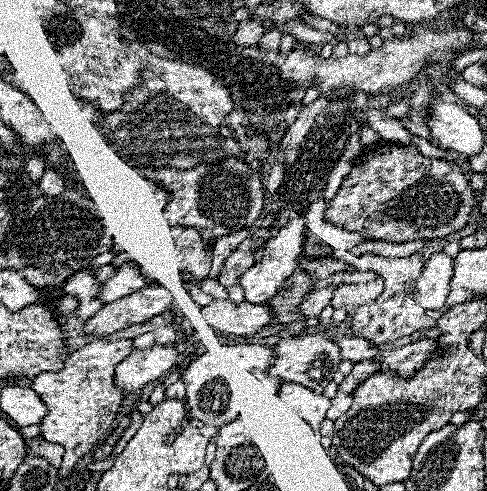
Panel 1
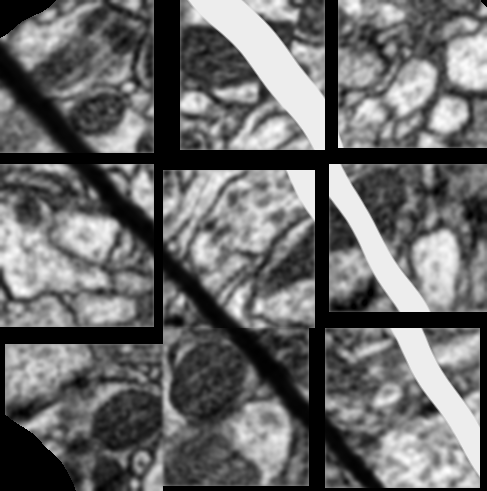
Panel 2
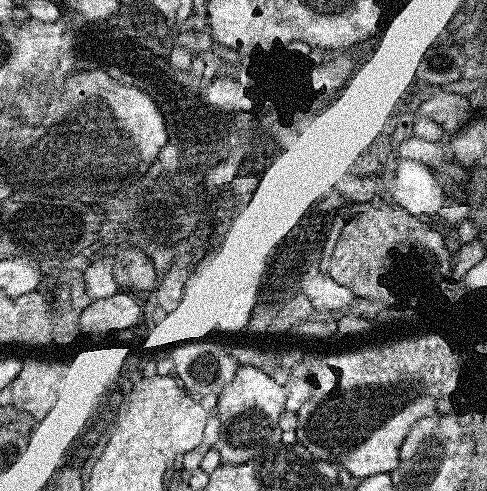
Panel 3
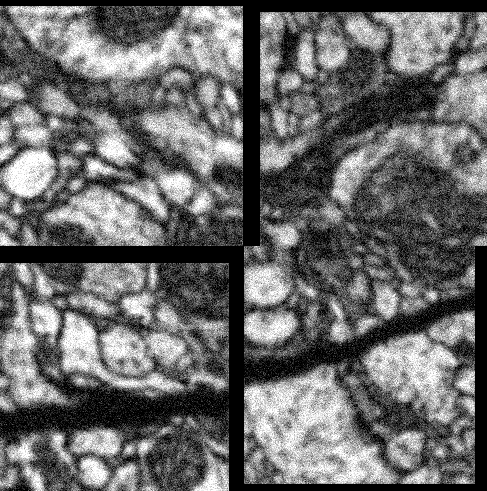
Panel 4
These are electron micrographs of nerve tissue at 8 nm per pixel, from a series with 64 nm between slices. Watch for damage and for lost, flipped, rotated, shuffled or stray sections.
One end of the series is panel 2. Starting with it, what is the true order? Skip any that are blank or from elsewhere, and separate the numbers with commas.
2, 1, 3, 4

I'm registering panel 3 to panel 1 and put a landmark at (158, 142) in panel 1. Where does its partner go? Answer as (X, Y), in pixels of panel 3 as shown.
(64, 158)

